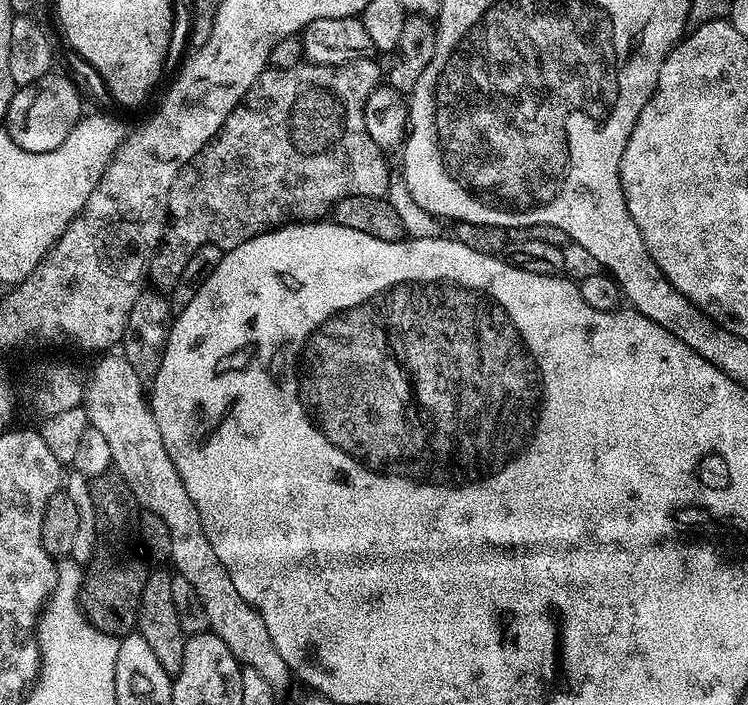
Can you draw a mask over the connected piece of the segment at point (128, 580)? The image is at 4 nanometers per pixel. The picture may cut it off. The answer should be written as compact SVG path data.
M115 470L91 477L90 498L93 499L94 514L97 518L97 544L95 555L98 559L87 565L82 589L82 608L96 628L109 634L127 634L136 628L136 619L142 598L142 586L146 586L149 565L142 559L142 548L138 543L138 505L128 483Z

